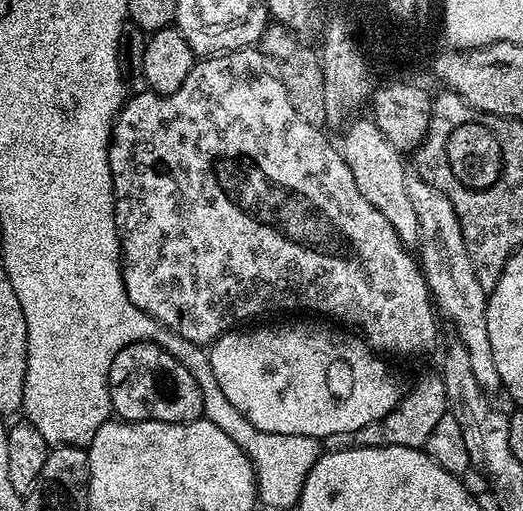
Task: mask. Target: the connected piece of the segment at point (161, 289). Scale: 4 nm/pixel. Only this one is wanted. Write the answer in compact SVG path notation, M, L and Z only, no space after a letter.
M257 48L237 49L231 53L219 53L216 57L195 60L192 71L188 71L188 79L184 79L184 87L180 87L180 91L172 91L171 93L141 92L135 97L134 94L127 96L126 100L122 102L122 109L114 121L114 129L110 132L110 150L108 151L108 161L114 184L114 222L118 228L118 242L122 248L122 278L128 291L128 297L132 299L134 305L140 307L149 317L155 317L159 323L166 325L172 332L179 333L185 341L191 341L203 347L217 341L218 336L222 333L229 333L239 323L246 323L242 321L248 320L249 317L260 316L265 309L311 309L314 313L335 317L336 320L343 321L346 325L355 325L359 329L355 330L361 334L366 344L382 355L387 355L386 353L418 353L433 343L434 336L438 333L438 325L434 322L436 306L431 298L430 288L426 285L426 276L422 273L415 254L402 244L396 231L392 231L392 223L388 223L388 219L384 219L384 215L380 215L380 211L376 211L376 207L372 207L372 203L368 203L368 199L364 199L364 195L360 195L360 187L356 187L356 179L352 179L352 171L348 171L348 163L342 157L339 146L335 142L333 145L325 137L326 133L321 128L313 126L296 113L291 100L288 99L288 91L285 90L284 83L281 82L277 72L271 68L266 57Z

